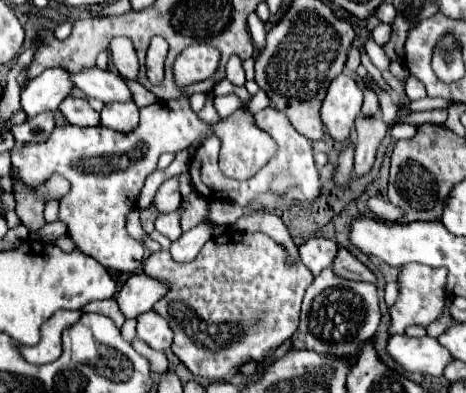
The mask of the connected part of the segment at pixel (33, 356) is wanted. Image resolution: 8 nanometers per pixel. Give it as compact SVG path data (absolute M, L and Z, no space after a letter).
M61 310L41 326L41 340L33 348L19 348L19 354L31 364L47 364L61 356L61 334L81 318L79 310Z

